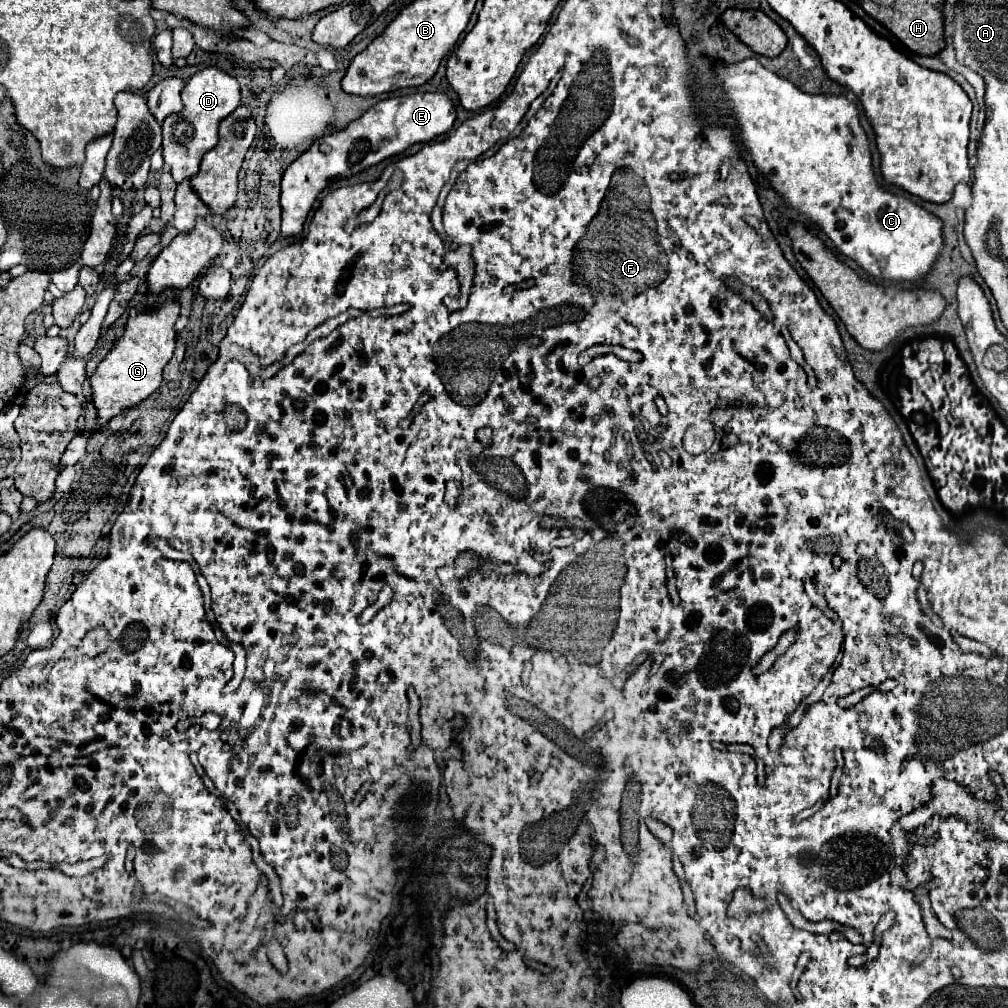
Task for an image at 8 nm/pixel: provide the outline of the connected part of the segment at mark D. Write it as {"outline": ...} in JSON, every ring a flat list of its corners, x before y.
{"outline":[[206,68,186,82,182,90,182,102,184,110,170,114,162,122,164,168,174,176,176,182,192,178,198,172,204,152,212,150,218,144,218,124,240,106,240,86,230,74,218,68]]}

